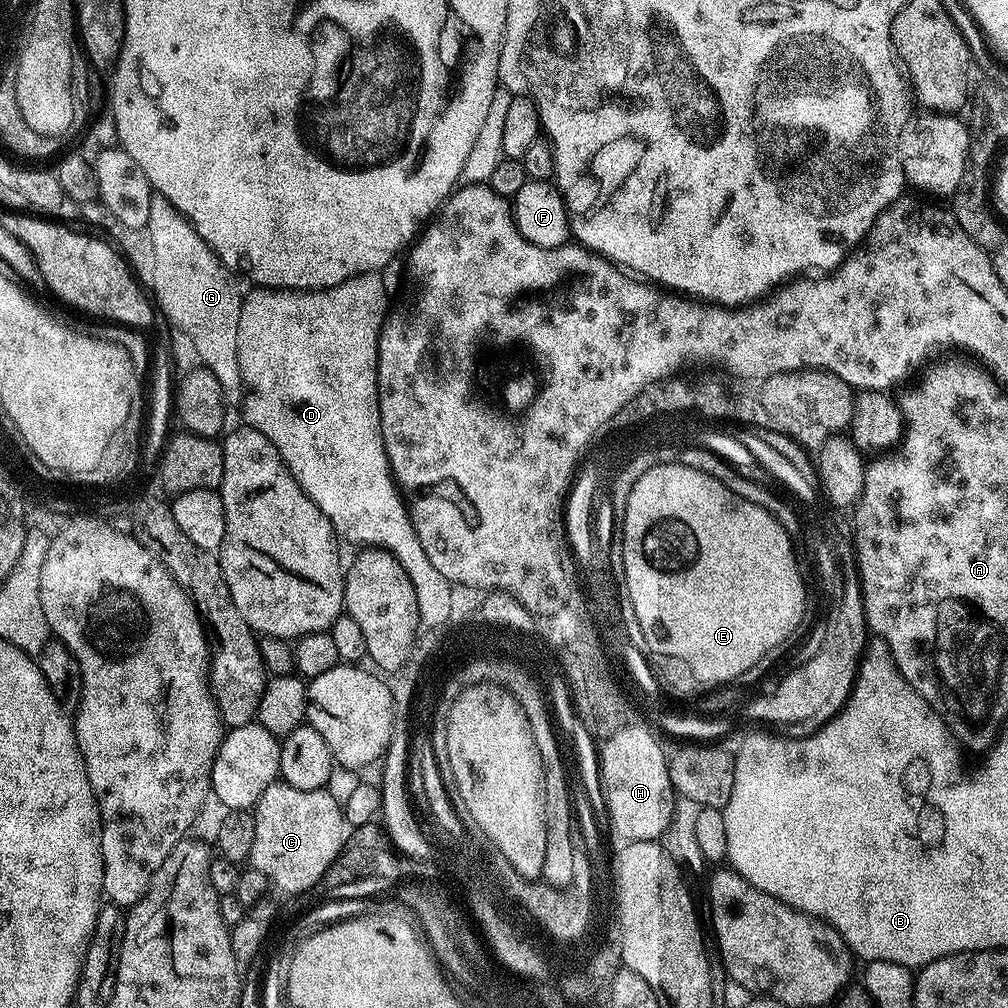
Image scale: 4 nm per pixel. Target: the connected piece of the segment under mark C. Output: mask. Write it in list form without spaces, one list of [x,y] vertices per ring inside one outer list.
[[[277,782],[271,784],[262,794],[262,798],[258,798],[258,802],[254,805],[254,846],[252,847],[252,855],[250,857],[251,867],[256,868],[262,874],[266,874],[269,885],[273,889],[281,888],[284,892],[304,892],[312,890],[320,880],[323,880],[327,874],[327,868],[335,862],[340,856],[339,846],[340,840],[344,840],[344,835],[350,831],[348,820],[344,816],[344,809],[339,799],[335,800],[331,796],[331,791],[319,788],[318,790],[294,790],[294,786]]]

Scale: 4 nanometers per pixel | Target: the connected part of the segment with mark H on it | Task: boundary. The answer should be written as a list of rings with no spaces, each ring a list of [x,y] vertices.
[[[618,727],[616,733],[607,737],[603,741],[605,744],[601,743],[598,748],[600,782],[607,804],[606,816],[612,819],[612,828],[621,836],[621,841],[659,841],[674,823],[672,811],[676,808],[678,797],[672,790],[666,752],[660,749],[659,742],[646,729],[634,727]]]

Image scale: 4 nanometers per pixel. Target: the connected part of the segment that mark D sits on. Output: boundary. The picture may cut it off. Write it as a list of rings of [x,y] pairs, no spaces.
[[[363,272],[346,282],[342,282],[333,288],[320,288],[316,292],[301,292],[298,288],[262,288],[253,287],[252,293],[245,295],[240,302],[240,317],[238,318],[238,354],[236,361],[240,367],[240,374],[244,384],[242,392],[242,409],[244,408],[243,423],[247,427],[258,430],[258,434],[266,434],[278,450],[282,462],[290,470],[294,482],[302,486],[302,490],[330,518],[332,529],[336,531],[341,541],[349,540],[356,546],[375,546],[389,550],[402,562],[402,570],[410,578],[414,586],[414,594],[418,598],[418,612],[420,623],[426,629],[439,629],[445,621],[447,609],[454,603],[454,585],[442,574],[438,574],[437,568],[426,558],[426,550],[422,550],[422,542],[418,542],[418,534],[412,525],[412,519],[408,516],[408,508],[401,491],[392,478],[392,470],[388,465],[388,455],[385,454],[382,442],[382,426],[380,425],[380,411],[378,410],[378,386],[376,385],[376,363],[378,362],[378,342],[382,338],[380,327],[384,324],[384,315],[388,312],[388,288],[384,285],[383,275],[380,272]]]

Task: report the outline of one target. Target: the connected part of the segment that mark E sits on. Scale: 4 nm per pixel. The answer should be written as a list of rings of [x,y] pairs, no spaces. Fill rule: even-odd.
[[[679,462],[654,466],[634,484],[622,521],[626,586],[638,625],[647,632],[656,632],[656,640],[664,640],[664,648],[674,648],[680,656],[688,656],[688,660],[696,664],[696,673],[703,674],[705,680],[716,680],[721,686],[731,685],[743,672],[750,671],[763,656],[770,655],[783,640],[790,639],[796,627],[804,624],[806,580],[800,577],[800,568],[796,565],[798,552],[792,545],[789,529],[762,506],[746,502],[746,498],[734,494],[710,474],[702,474],[702,470],[694,470]]]

